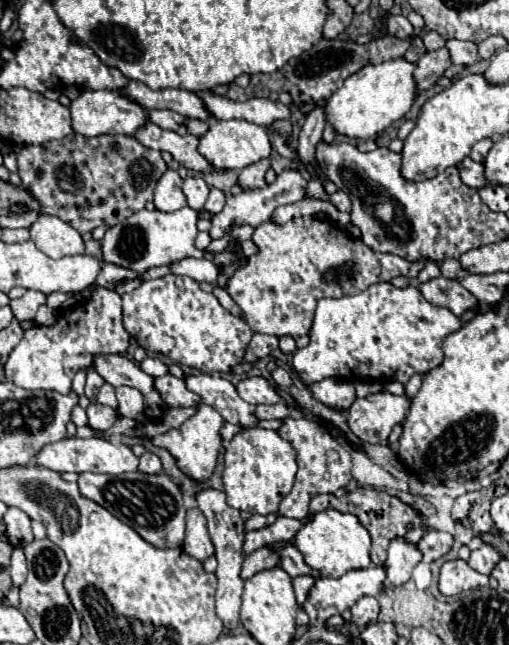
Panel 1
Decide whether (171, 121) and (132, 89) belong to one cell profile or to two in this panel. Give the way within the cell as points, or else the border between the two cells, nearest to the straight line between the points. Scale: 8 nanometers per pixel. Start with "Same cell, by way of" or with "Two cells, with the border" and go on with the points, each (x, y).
Two cells, with the border (148, 112), (155, 109), (168, 109), (174, 111), (175, 113), (178, 113), (179, 115), (185, 116), (187, 119)

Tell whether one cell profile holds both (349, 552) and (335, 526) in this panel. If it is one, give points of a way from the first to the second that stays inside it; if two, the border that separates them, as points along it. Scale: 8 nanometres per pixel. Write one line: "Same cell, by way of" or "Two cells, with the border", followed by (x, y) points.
Same cell, by way of (343, 545)

